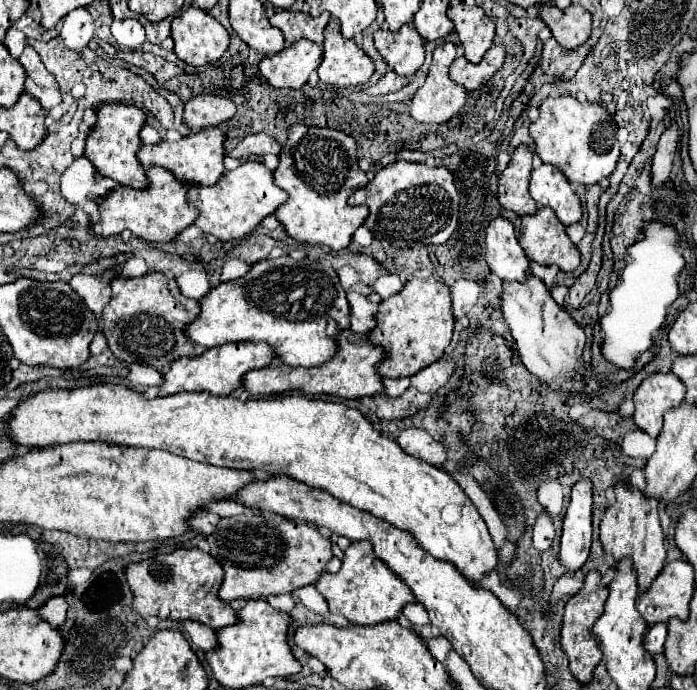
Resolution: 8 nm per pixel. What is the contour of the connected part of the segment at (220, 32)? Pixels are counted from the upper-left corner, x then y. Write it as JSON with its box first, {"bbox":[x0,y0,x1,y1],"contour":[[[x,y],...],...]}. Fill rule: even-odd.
{"bbox":[171,6,229,66],"contour":[[[193,6],[173,18],[171,36],[175,40],[175,54],[191,66],[205,66],[209,62],[219,60],[229,46],[229,32],[213,16],[209,16],[207,12],[203,12],[199,8],[193,8]]]}

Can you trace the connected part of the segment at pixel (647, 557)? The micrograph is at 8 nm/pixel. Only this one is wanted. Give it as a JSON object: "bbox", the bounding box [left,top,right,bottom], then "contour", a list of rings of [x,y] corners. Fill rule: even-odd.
{"bbox":[601,482,665,590],"contour":[[[617,482],[615,486],[615,504],[607,508],[601,520],[601,542],[605,550],[611,550],[615,562],[623,558],[633,558],[633,568],[637,572],[639,590],[647,590],[649,584],[657,578],[665,564],[665,536],[659,524],[657,500],[647,498],[645,492],[633,488],[629,482]]]}

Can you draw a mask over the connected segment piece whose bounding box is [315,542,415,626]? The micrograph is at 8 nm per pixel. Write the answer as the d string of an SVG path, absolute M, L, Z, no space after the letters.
M353 542L345 550L341 570L337 574L327 572L325 576L321 576L315 588L325 596L331 614L343 614L351 624L359 626L395 620L405 604L415 602L411 590L403 586L399 578L393 578L393 572L385 564L381 564L381 560L373 554L369 542Z

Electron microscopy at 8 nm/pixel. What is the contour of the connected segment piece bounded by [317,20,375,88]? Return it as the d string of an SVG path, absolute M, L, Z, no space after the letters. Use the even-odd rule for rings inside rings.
M331 20L325 28L323 42L325 58L317 68L321 82L331 86L357 86L365 84L373 76L373 60L353 42L341 36L337 20Z

